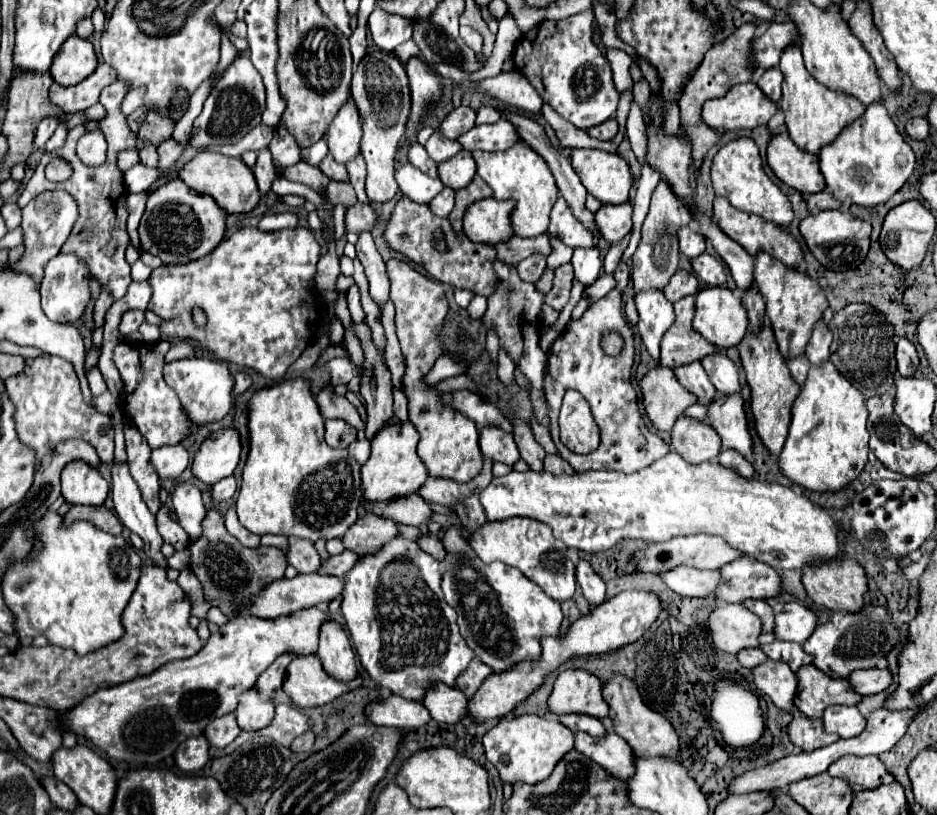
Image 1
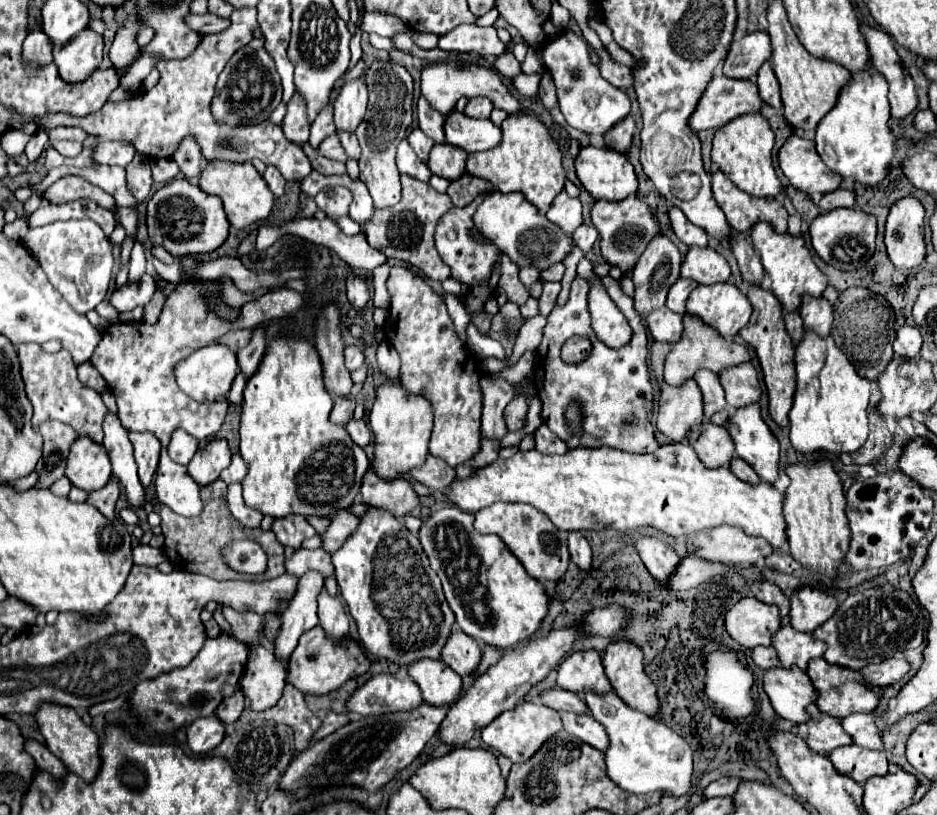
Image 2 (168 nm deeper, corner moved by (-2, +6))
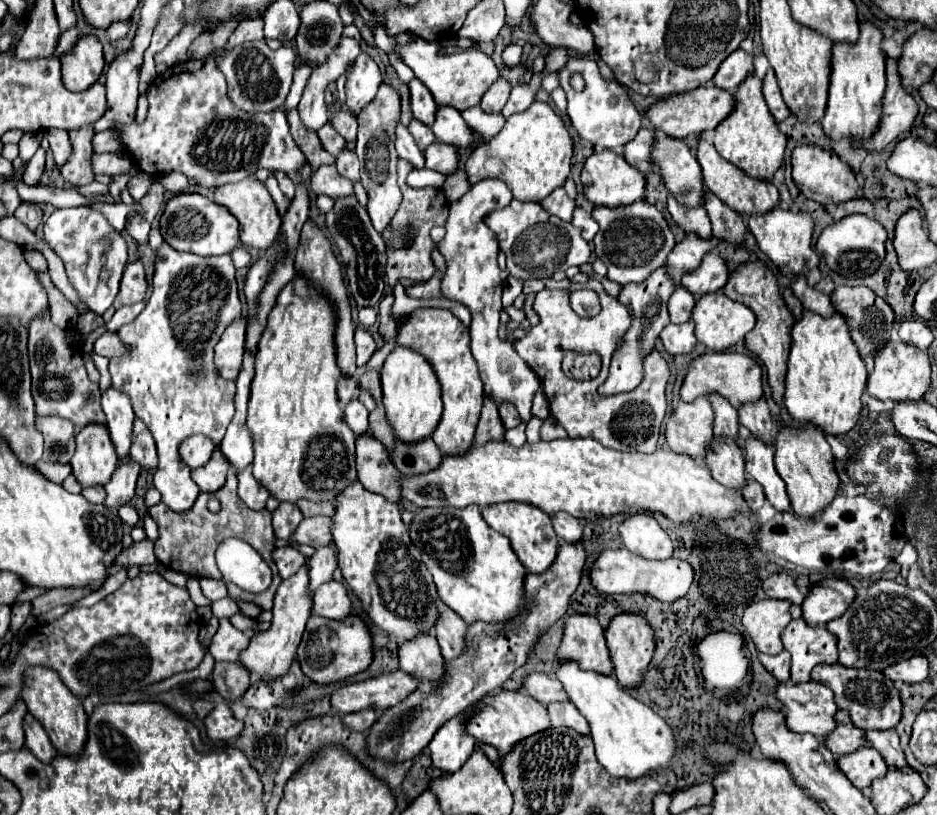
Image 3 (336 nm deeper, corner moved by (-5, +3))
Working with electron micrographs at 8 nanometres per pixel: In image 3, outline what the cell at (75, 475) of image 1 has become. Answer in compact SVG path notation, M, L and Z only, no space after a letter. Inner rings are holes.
M89 424L81 428L71 466L81 486L109 482L113 470L117 468L117 452L105 424Z

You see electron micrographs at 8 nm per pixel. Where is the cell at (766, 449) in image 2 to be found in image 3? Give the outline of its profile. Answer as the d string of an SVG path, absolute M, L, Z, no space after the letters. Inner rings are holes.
M751 438L751 440L747 440L745 450L747 450L747 458L745 458L747 474L763 486L765 496L771 502L771 506L777 512L791 510L791 502L789 502L789 496L787 496L787 490L785 490L785 482L781 480L781 476L775 470L773 446L765 446L765 442Z

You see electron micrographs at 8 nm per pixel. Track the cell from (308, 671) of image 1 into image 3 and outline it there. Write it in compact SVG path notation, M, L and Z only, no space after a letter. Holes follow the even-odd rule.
M349 614L341 620L329 620L321 616L311 616L303 632L303 640L297 650L297 660L307 678L319 684L345 680L353 674L367 670L373 660L373 638L369 626L359 618Z

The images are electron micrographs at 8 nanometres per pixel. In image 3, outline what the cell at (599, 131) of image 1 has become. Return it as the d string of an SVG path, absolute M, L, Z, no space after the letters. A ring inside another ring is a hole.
M641 128L637 132L637 136L625 146L623 150L623 156L625 160L637 168L639 172L647 174L651 172L653 168L653 158L651 158L651 148L655 144L655 130L649 130L649 128Z

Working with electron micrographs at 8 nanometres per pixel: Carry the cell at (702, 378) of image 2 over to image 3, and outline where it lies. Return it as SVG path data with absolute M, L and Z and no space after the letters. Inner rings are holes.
M711 398L711 406L715 410L715 436L727 436L733 438L737 442L739 438L739 420L737 420L737 410L733 410L729 406L729 402L725 402L725 398Z

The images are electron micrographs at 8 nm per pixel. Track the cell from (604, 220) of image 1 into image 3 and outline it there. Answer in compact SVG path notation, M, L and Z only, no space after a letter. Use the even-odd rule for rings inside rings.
M637 200L619 208L599 206L593 210L593 218L599 224L599 232L593 238L595 254L605 262L607 278L621 286L645 282L657 268L665 264L669 250L675 246L673 232L669 230L663 214L645 200Z

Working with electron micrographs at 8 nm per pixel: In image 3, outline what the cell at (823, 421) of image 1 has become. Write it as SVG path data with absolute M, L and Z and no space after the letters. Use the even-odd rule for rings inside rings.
M803 310L801 320L797 320L791 328L791 348L787 358L787 376L785 376L785 408L789 410L791 418L797 422L813 422L825 434L843 434L849 432L861 414L861 396L865 392L867 370L865 362L859 356L857 346L851 340L847 320L835 312L831 318L823 318L811 310Z

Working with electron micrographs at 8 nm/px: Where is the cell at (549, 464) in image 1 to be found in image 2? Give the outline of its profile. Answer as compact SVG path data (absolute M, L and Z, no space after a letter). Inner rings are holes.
M540 425L534 433L536 451L542 455L564 455L568 451L566 443L562 443L546 425Z

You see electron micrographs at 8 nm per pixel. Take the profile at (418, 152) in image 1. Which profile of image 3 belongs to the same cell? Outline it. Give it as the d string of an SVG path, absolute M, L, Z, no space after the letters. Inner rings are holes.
M411 118L411 122L409 122L409 132L411 132L411 136L415 138L415 142L417 142L417 146L421 150L425 150L435 140L433 130L429 126L425 126L423 122L415 120L415 118Z

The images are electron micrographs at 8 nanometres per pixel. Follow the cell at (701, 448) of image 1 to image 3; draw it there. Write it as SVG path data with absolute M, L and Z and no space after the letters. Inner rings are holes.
M721 438L713 440L705 462L711 476L719 484L741 493L743 486L747 484L745 460L743 460L743 450L735 442L721 442Z

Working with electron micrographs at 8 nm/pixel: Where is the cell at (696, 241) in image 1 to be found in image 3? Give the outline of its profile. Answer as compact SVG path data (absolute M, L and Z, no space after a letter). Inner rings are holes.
M669 194L669 198L667 198L667 206L669 206L669 212L671 212L673 220L683 230L697 230L697 234L701 234L701 238L709 238L709 234L711 234L711 220L709 220L707 210L703 206L687 208L673 194Z

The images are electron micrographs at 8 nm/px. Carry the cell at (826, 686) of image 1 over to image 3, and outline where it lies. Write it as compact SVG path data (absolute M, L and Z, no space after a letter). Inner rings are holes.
M819 664L813 668L811 678L833 690L839 708L849 710L851 720L861 730L891 730L901 722L901 696L883 672L867 668L845 668L841 664Z

